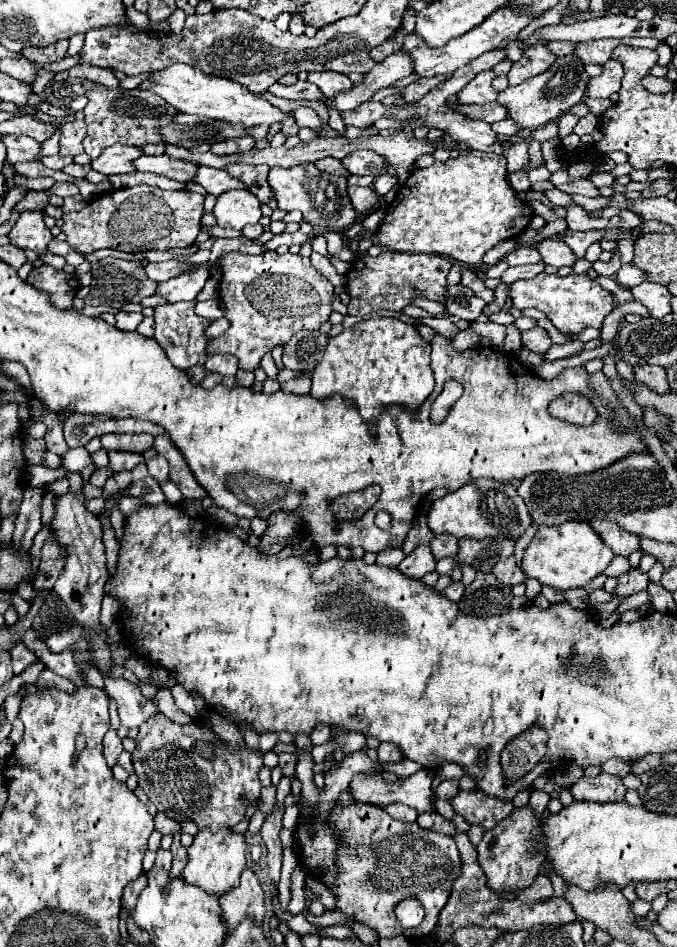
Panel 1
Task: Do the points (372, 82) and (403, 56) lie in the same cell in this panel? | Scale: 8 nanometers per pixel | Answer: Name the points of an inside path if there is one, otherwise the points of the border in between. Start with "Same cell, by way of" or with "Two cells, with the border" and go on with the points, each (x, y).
Same cell, by way of (390, 74)

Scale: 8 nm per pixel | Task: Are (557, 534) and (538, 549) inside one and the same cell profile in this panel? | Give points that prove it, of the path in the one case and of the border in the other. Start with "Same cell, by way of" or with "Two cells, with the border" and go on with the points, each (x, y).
Same cell, by way of (548, 542)

